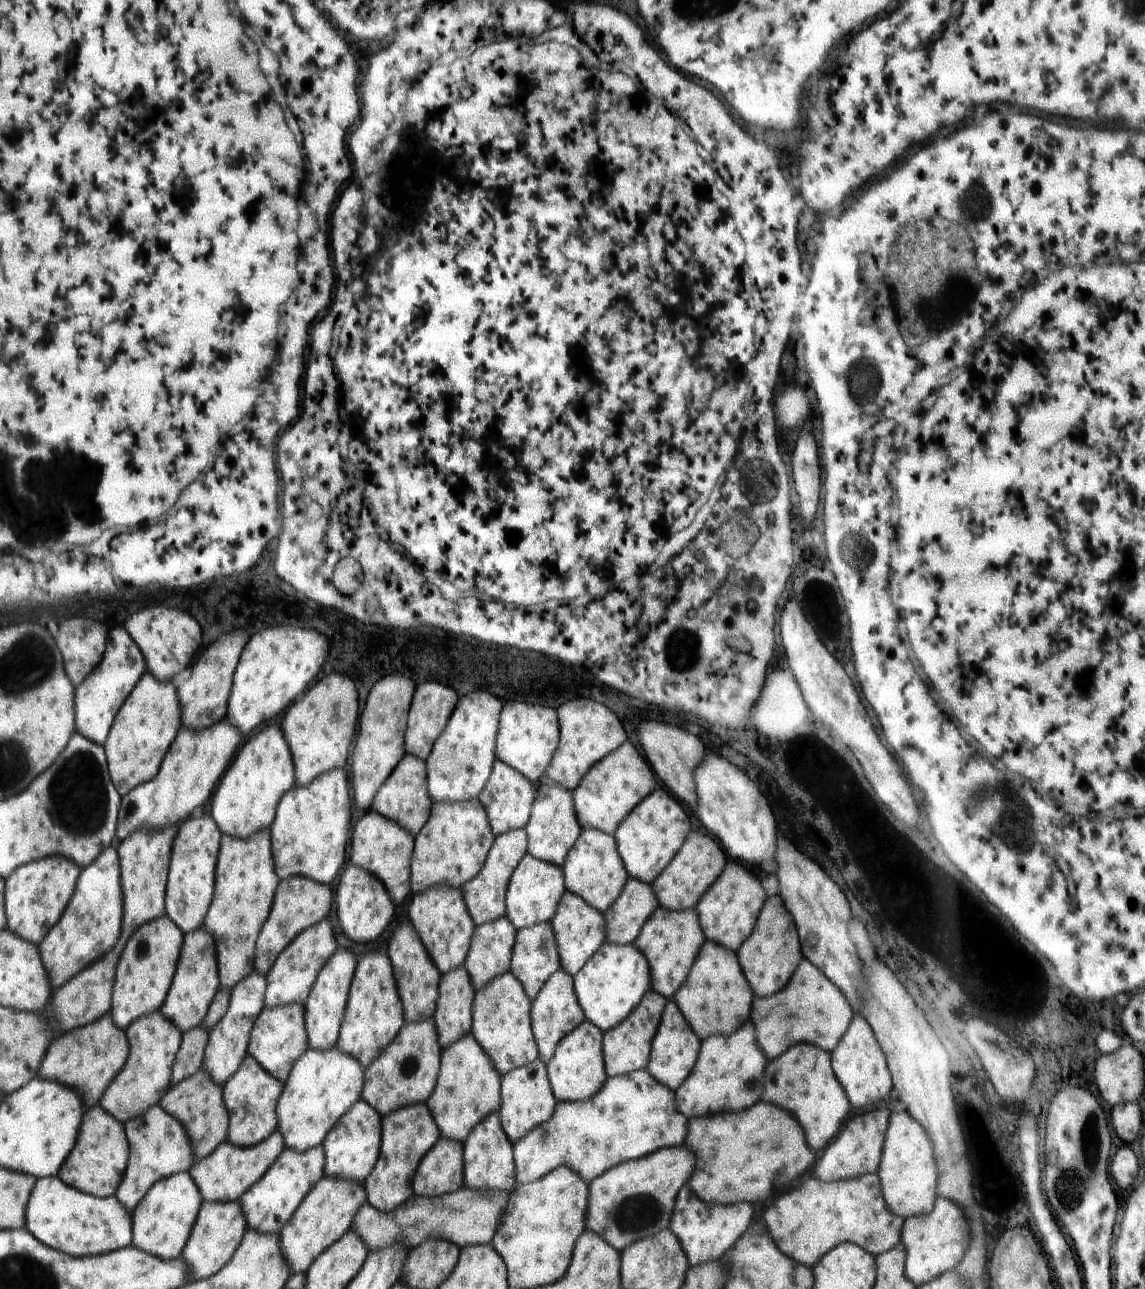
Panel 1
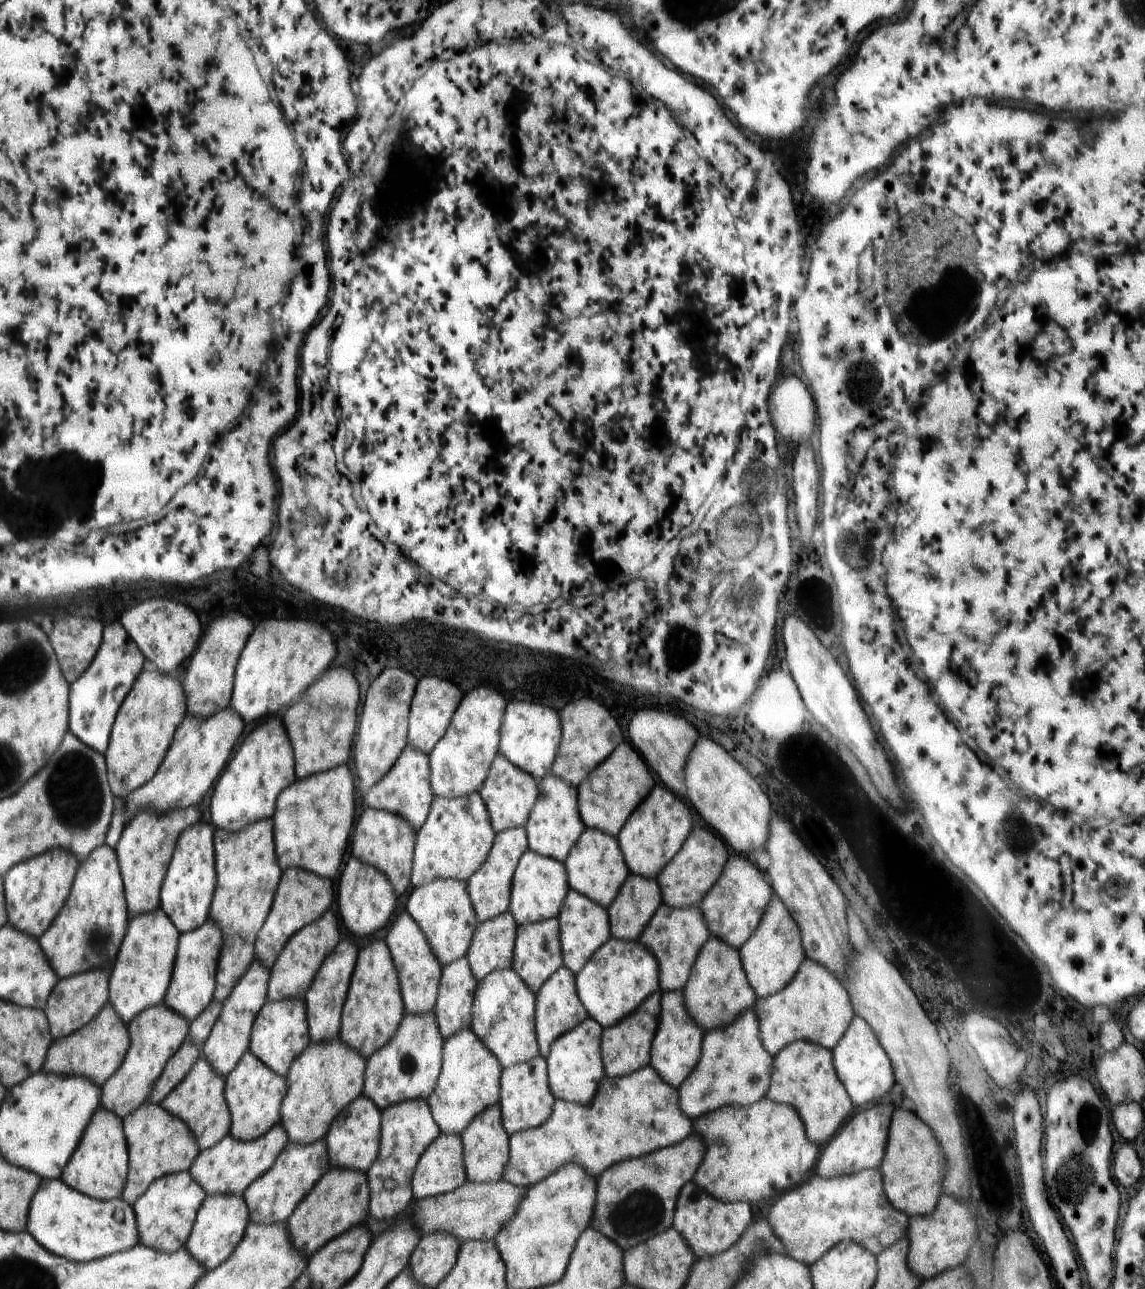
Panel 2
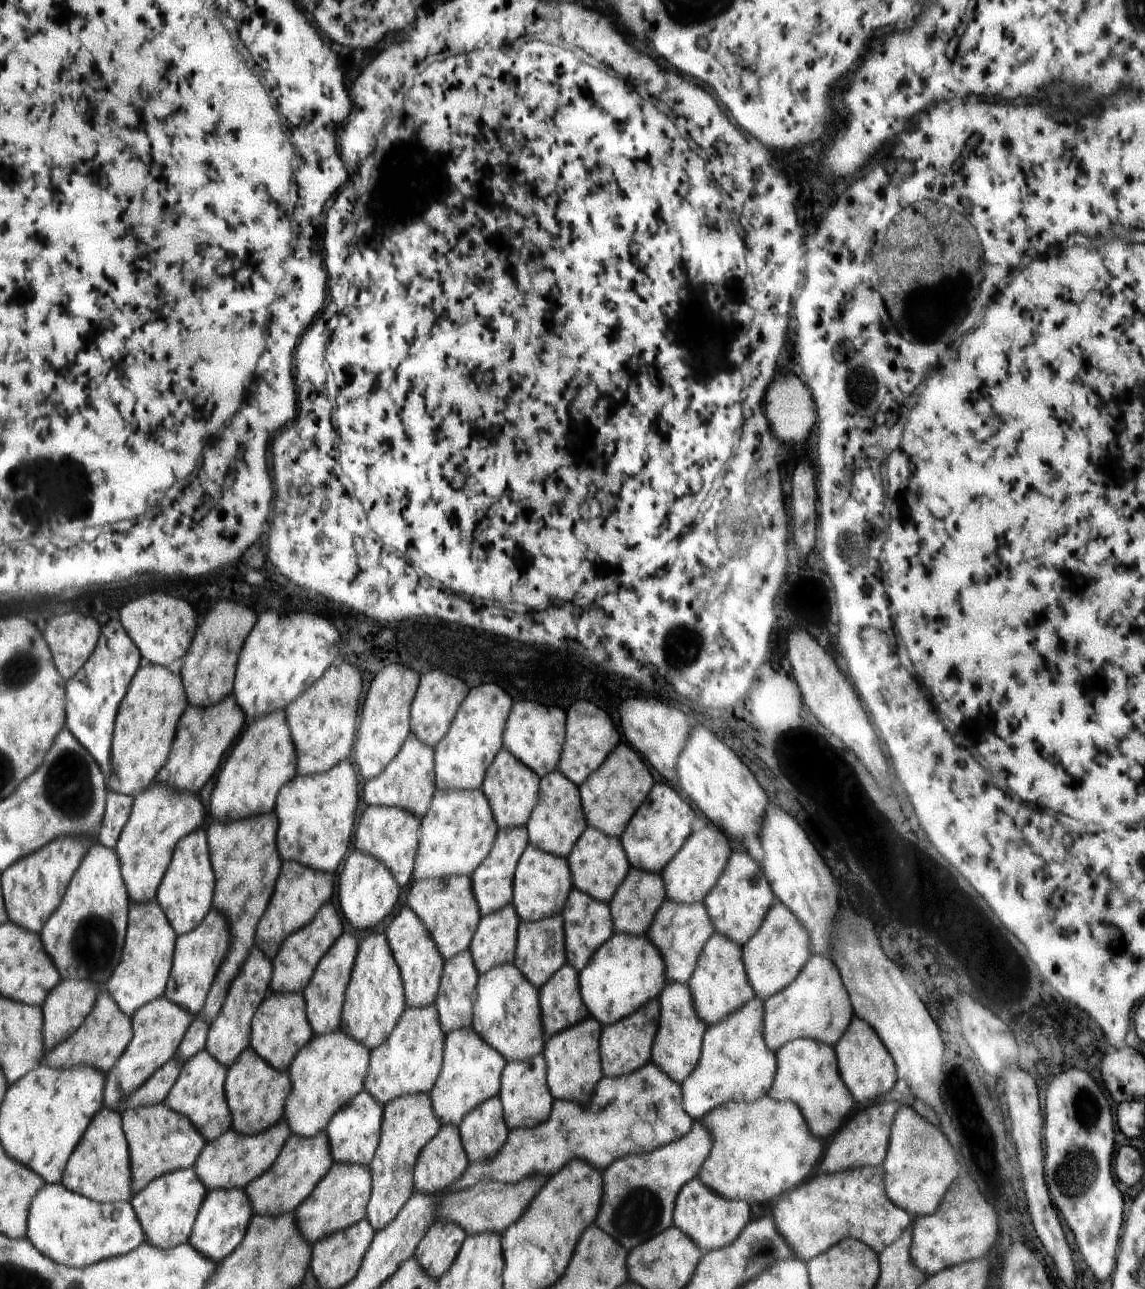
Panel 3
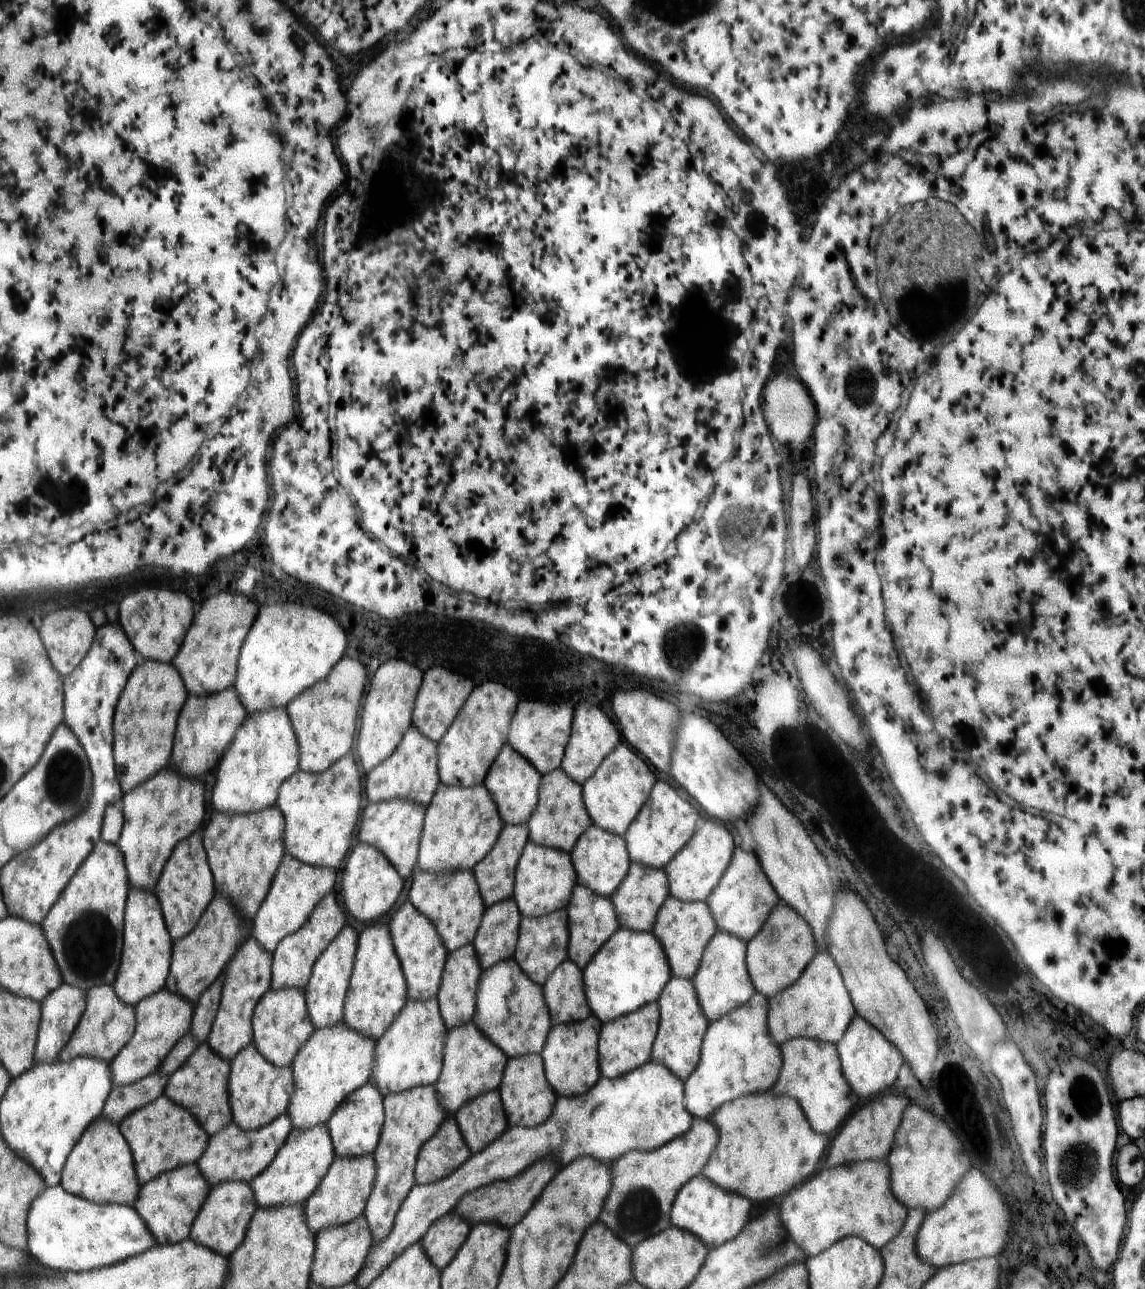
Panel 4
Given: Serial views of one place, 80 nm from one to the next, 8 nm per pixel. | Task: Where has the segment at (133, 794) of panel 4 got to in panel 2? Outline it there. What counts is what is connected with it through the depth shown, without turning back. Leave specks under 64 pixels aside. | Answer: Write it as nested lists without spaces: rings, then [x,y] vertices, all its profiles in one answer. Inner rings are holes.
[[[197,808],[173,809],[169,813],[152,813],[142,811],[134,819],[126,824],[116,845],[117,856],[122,856],[122,874],[126,876],[126,900],[130,900],[130,918],[156,911],[161,906],[161,886],[168,865],[170,864],[176,841],[180,838],[182,831],[190,825],[197,823],[200,818]]]

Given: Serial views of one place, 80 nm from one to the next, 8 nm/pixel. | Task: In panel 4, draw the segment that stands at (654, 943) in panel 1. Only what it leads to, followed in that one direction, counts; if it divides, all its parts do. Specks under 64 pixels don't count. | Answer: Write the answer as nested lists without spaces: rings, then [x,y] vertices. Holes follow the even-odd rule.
[[[672,894],[665,900],[664,906],[657,912],[657,922],[653,926],[653,935],[661,941],[665,955],[668,957],[672,976],[692,980],[697,974],[705,948],[720,930],[712,909],[702,901],[681,901]]]

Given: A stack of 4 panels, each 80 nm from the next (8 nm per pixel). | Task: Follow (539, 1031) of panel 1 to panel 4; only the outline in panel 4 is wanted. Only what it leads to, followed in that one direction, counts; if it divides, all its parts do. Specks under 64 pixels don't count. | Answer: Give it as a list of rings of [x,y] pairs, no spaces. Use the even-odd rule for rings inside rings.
[[[573,961],[560,963],[543,988],[553,1025],[577,1023],[592,1014],[585,995],[584,972]]]

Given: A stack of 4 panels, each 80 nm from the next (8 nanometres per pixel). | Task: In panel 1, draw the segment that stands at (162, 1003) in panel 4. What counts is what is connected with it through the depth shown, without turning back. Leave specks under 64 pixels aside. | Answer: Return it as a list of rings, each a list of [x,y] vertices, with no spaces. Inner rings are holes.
[[[160,1010],[141,1016],[125,1030],[129,1055],[124,1068],[114,1077],[101,1096],[99,1105],[120,1124],[141,1117],[150,1107],[158,1105],[173,1080],[173,1062],[184,1038],[181,1030]]]

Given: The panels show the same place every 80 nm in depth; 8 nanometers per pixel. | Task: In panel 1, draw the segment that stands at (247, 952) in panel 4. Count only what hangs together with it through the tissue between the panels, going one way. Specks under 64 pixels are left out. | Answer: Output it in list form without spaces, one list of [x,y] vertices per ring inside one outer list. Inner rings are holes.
[[[254,970],[231,988],[231,997],[226,1014],[210,1029],[205,1048],[202,1068],[208,1070],[214,1082],[224,1084],[238,1072],[248,1054],[249,1038],[256,1017],[265,1007],[265,995],[268,991],[268,980],[264,974]]]

